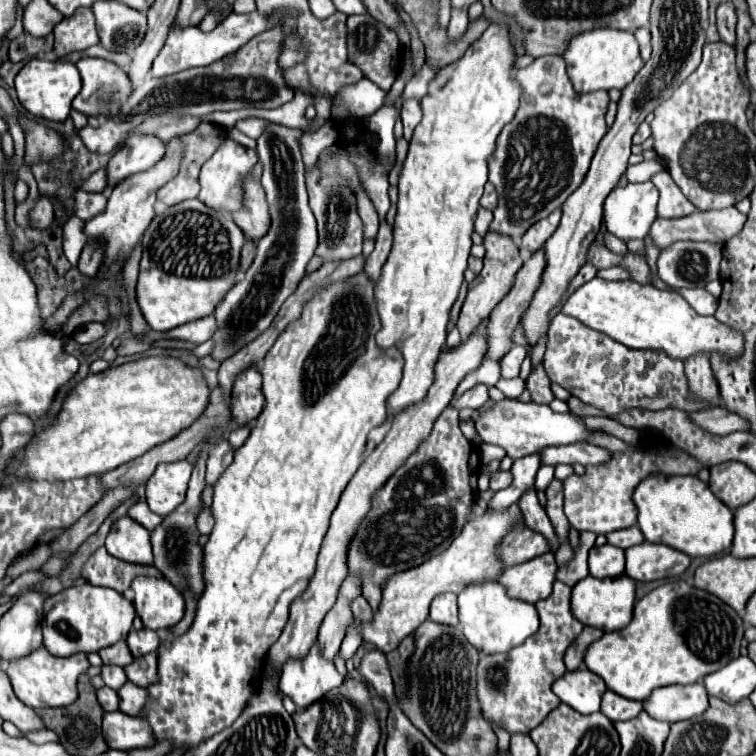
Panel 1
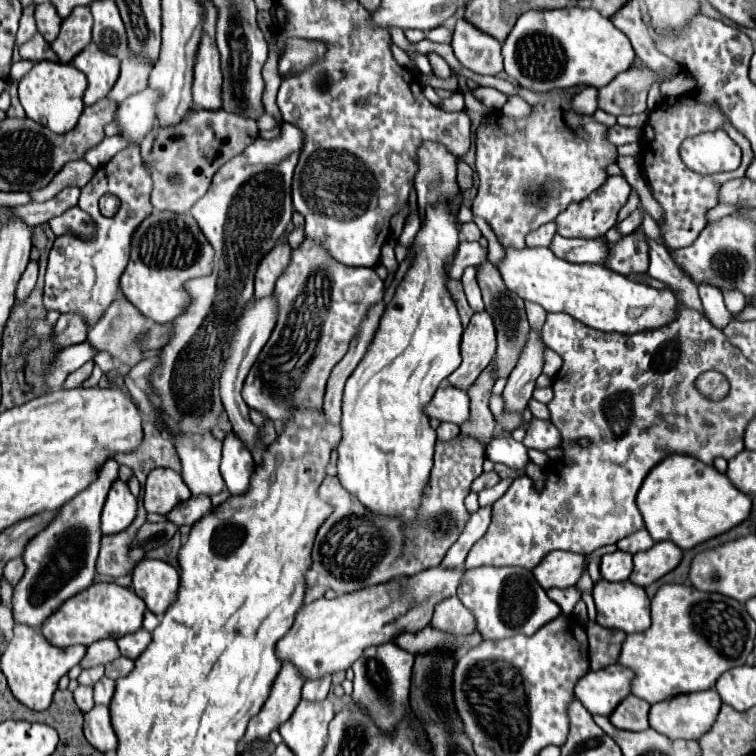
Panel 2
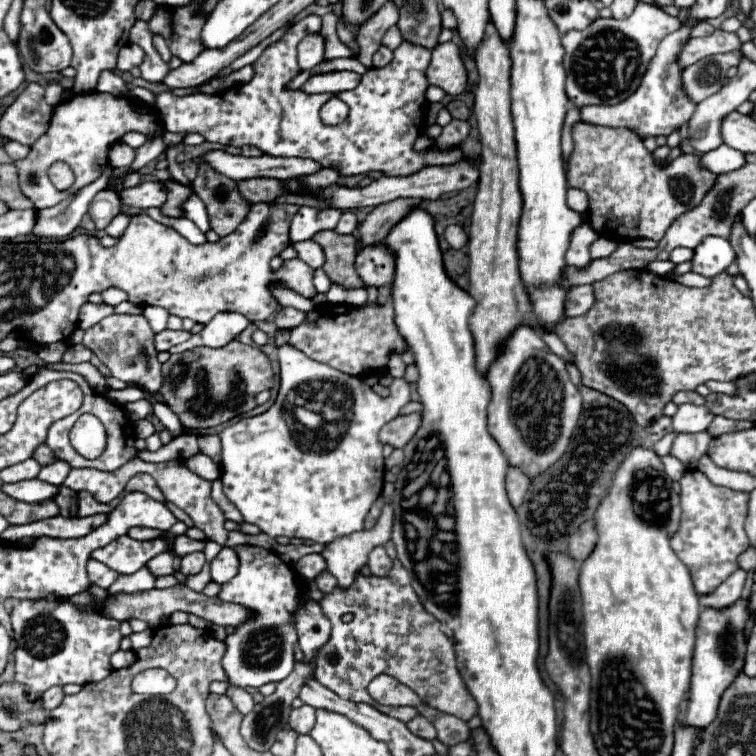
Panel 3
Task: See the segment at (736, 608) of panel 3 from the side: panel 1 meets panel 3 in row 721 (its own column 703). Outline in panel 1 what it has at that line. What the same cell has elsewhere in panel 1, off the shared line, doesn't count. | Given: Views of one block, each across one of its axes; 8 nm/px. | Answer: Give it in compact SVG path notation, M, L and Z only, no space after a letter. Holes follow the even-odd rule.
M702 682L688 684L688 686L664 686L656 688L648 700L642 702L644 710L664 722L680 722L704 714L708 710L708 692L704 690ZM648 704L648 708L646 708Z

